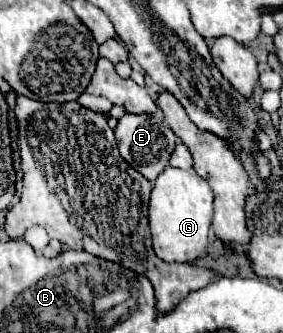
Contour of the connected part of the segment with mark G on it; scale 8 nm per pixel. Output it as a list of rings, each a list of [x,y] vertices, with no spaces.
[[[167,166],[151,190],[149,230],[155,254],[165,262],[189,262],[203,258],[209,246],[209,228],[213,218],[213,192],[209,184],[191,170]]]

